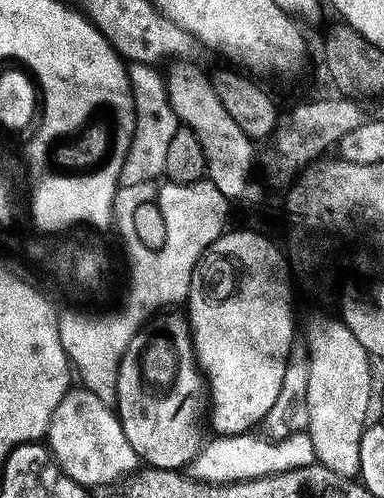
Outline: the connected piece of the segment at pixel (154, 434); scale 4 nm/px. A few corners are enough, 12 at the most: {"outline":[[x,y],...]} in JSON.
{"outline":[[155,317],[126,349],[116,412],[139,460],[195,465],[208,383],[189,317]]}

